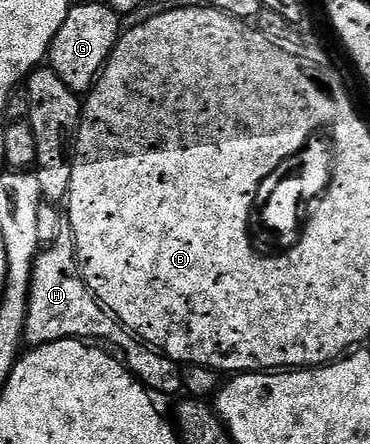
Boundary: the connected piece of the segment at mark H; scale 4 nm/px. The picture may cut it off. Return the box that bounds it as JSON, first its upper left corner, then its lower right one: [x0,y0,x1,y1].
[23,230,183,396]

